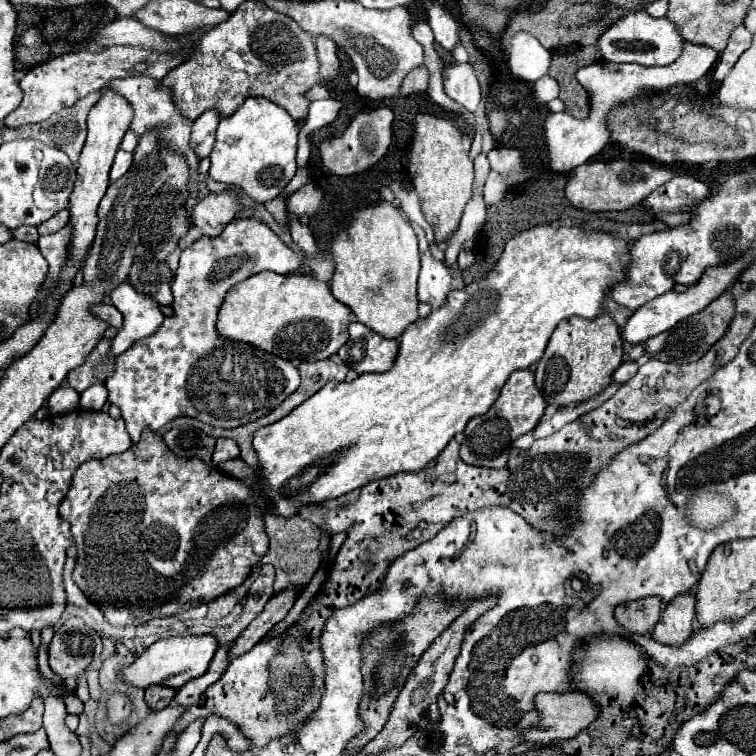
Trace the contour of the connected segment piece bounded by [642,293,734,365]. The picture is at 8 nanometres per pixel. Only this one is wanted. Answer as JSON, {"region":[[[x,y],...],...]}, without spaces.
{"region":[[[724,293],[716,301],[712,301],[702,313],[692,315],[686,321],[678,323],[674,329],[664,331],[664,333],[644,341],[642,347],[646,353],[650,353],[652,357],[656,357],[658,361],[664,361],[664,363],[674,363],[674,365],[694,363],[726,333],[732,317],[734,317],[734,301],[732,301],[730,293]]]}

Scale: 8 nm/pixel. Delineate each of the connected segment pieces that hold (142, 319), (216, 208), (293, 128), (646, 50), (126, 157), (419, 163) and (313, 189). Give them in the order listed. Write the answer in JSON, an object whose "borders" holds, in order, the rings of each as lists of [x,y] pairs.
{"borders":[[[[120,283],[110,293],[110,299],[112,305],[116,305],[116,309],[124,315],[124,327],[118,331],[110,347],[110,355],[118,357],[134,341],[154,333],[164,321],[164,315],[150,295],[140,295],[130,283]]],[[[234,189],[233,193],[210,193],[192,209],[190,223],[192,227],[202,229],[202,235],[218,237],[238,211],[241,211],[240,198]]],[[[248,97],[232,117],[222,119],[210,153],[210,177],[244,191],[256,203],[276,199],[296,173],[298,125],[276,103],[264,97]]],[[[636,11],[620,17],[616,23],[612,23],[604,35],[598,39],[598,49],[602,53],[604,61],[610,63],[638,63],[644,67],[654,67],[654,65],[670,65],[678,59],[682,53],[684,39],[676,33],[676,25],[662,17],[650,17],[646,11]]],[[[118,151],[116,153],[116,159],[114,159],[114,165],[112,165],[112,171],[110,171],[110,179],[116,181],[120,179],[132,165],[132,153],[126,153],[126,151]]],[[[418,113],[414,119],[414,137],[408,159],[408,171],[418,191],[424,219],[430,223],[436,241],[440,243],[458,229],[462,209],[472,195],[474,167],[468,159],[470,143],[472,139],[466,133],[462,133],[452,119],[428,113]]],[[[308,183],[288,196],[286,207],[287,212],[294,213],[298,217],[315,216],[322,209],[322,203],[324,203],[322,187]]]]}

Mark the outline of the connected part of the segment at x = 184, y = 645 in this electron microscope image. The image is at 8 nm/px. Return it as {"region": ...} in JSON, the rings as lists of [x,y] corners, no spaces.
{"region":[[[190,635],[190,637],[170,637],[160,639],[154,645],[150,645],[136,661],[122,671],[122,679],[146,689],[148,685],[168,685],[174,689],[180,689],[184,683],[188,683],[194,677],[200,677],[214,657],[218,649],[218,639],[214,635]]]}

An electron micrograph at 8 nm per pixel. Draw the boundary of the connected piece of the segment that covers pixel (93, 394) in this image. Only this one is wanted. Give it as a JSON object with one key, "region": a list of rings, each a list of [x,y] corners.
{"region":[[[104,383],[90,385],[86,391],[80,393],[80,407],[86,411],[100,411],[106,403],[106,397],[108,397],[108,391]]]}

